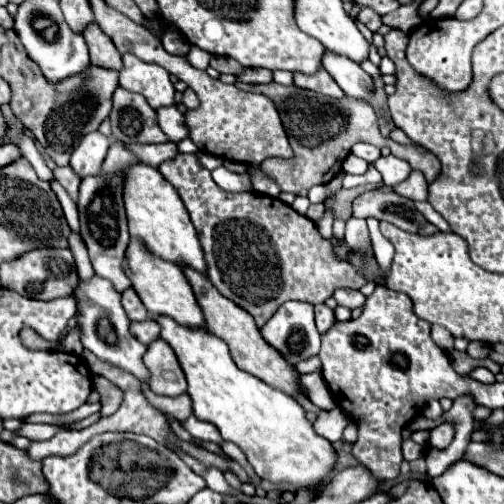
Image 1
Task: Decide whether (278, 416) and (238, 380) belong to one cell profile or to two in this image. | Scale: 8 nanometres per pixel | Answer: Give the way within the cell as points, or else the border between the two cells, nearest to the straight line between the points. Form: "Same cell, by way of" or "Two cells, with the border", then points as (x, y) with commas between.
Same cell, by way of (255, 399)

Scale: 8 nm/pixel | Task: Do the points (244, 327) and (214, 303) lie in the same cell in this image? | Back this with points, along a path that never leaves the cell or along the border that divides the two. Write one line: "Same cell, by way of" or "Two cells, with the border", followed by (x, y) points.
Same cell, by way of (228, 315)

